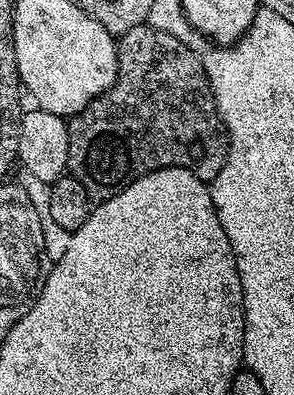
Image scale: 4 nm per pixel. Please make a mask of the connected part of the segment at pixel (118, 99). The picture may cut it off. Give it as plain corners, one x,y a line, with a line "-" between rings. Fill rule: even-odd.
145,24
132,28
117,39
118,79
113,94
94,98
79,114
67,121
68,174
80,180
88,192
91,203
97,204
116,196
128,184
153,170
169,166
193,167
194,146
210,138
211,175
220,172
226,162
228,139
214,107
214,94
210,82
202,71
202,59
167,30
157,30

